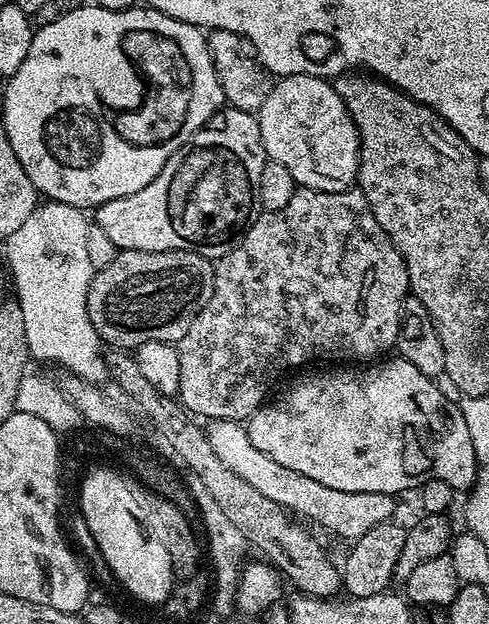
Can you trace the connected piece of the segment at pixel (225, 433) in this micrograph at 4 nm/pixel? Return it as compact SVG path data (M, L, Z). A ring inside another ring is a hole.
M211 420L206 423L205 431L221 463L257 488L262 496L276 501L292 515L308 518L324 526L329 533L339 538L360 538L369 532L369 528L377 528L377 524L390 522L396 517L396 499L392 495L381 492L341 492L341 488L329 488L317 480L309 480L309 476L301 476L301 472L293 472L293 468L277 464L277 460L265 456L265 452L253 446L253 440L249 440L246 425L242 422Z

